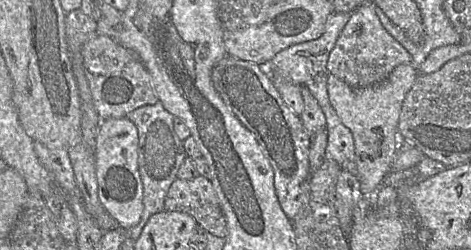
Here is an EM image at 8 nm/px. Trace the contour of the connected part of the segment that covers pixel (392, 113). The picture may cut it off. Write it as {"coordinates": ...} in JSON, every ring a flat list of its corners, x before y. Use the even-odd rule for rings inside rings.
{"coordinates":[[409,63,396,66,385,80,367,87,351,87,333,74,328,76,330,103,353,134,357,166,355,175,365,196,374,195,391,171,397,154,395,135,401,107,417,76,417,69]]}

